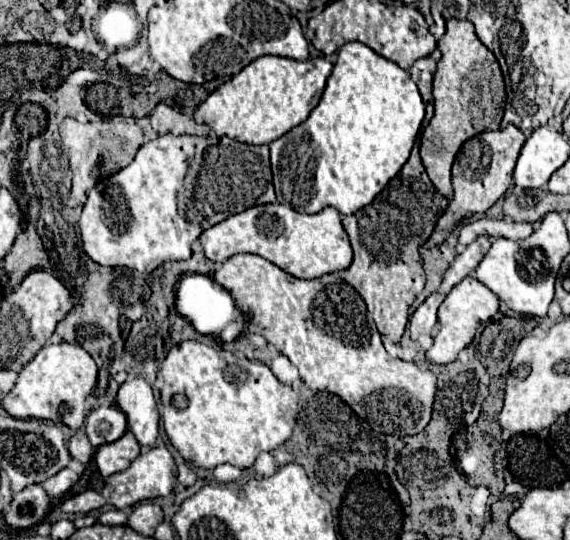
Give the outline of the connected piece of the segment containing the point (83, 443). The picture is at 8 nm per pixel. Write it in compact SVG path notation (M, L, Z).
M80 430L80 432L76 432L76 434L68 440L68 452L70 452L70 456L72 456L74 460L78 460L78 462L82 462L82 464L88 464L90 458L92 458L92 454L94 454L94 448L90 446L88 436Z

